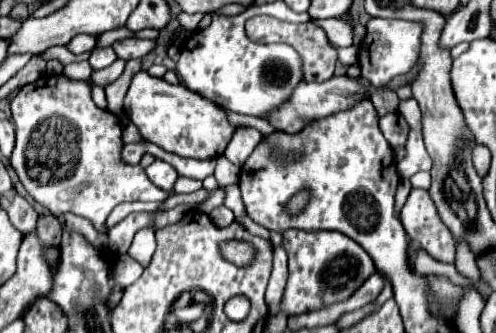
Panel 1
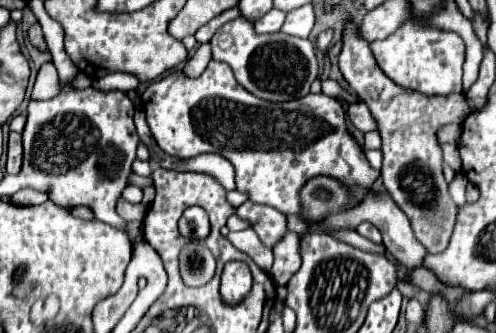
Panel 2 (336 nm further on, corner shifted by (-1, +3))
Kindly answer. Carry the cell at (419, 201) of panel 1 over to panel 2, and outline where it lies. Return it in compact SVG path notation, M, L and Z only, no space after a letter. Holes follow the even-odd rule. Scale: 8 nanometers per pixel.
M353 23L345 27L339 69L347 83L367 103L379 125L379 133L383 139L383 185L391 199L399 205L399 209L409 217L417 241L429 253L443 253L451 239L459 207L453 203L449 195L449 185L443 177L443 151L437 141L437 131L449 123L461 125L471 109L463 95L423 97L421 93L399 89L375 65L367 41L359 41L355 29L357 25Z

